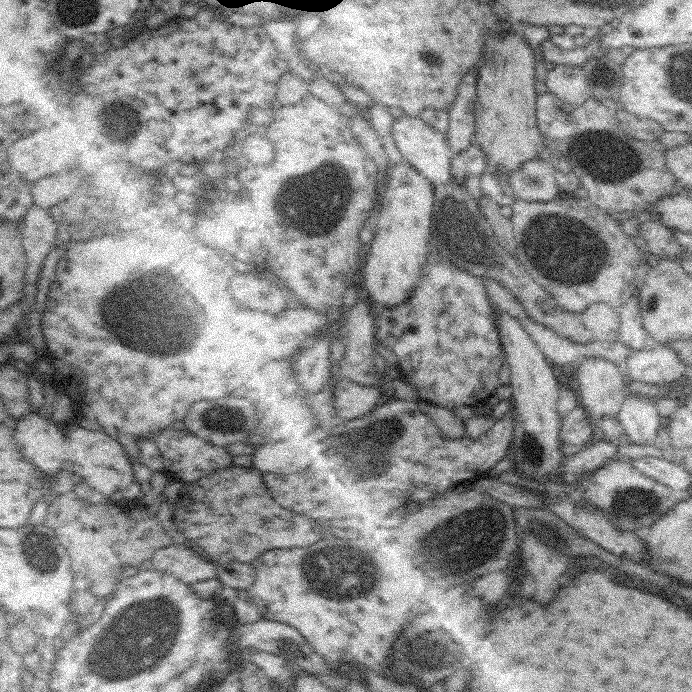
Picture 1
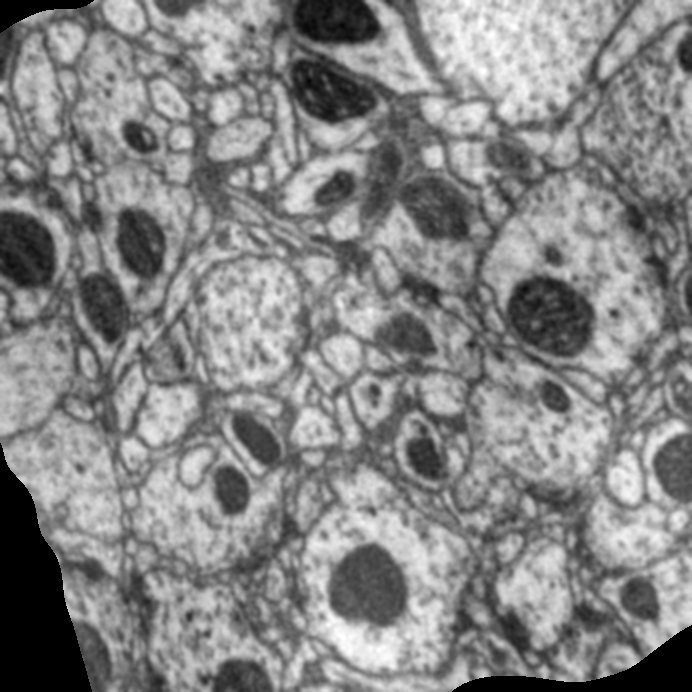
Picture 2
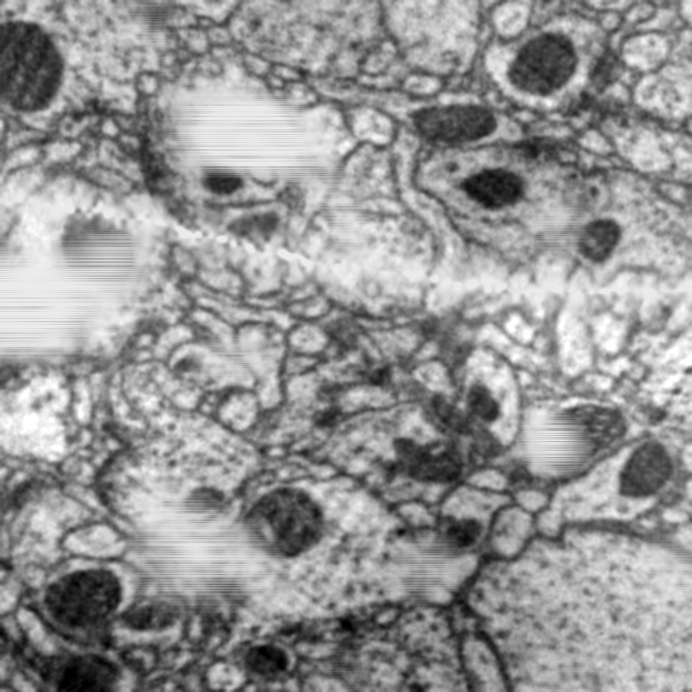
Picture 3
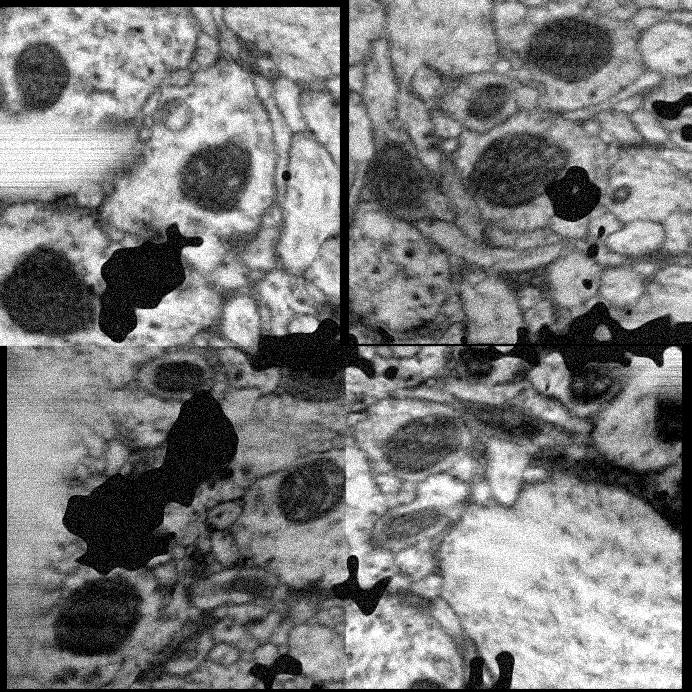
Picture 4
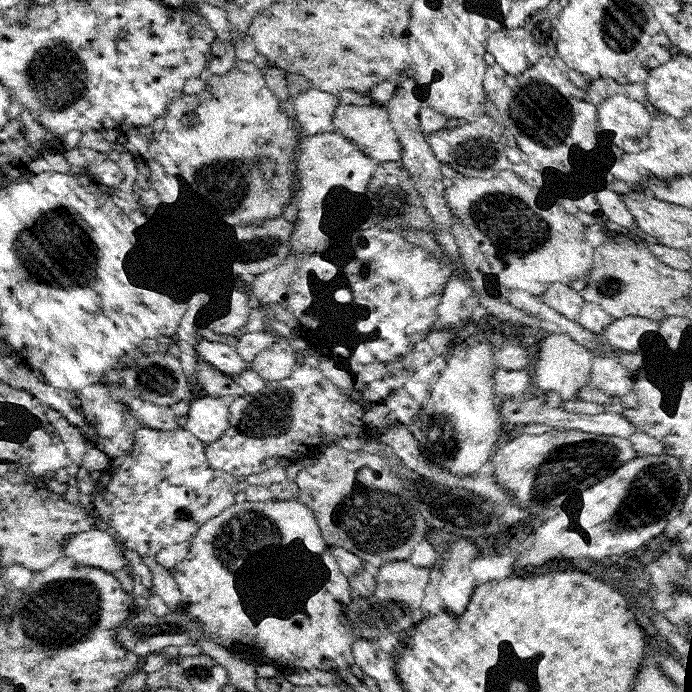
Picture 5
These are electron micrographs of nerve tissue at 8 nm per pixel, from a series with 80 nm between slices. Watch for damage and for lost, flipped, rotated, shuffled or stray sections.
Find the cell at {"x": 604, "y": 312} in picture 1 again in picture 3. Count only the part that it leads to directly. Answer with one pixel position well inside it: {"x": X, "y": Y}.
{"x": 552, "y": 268}

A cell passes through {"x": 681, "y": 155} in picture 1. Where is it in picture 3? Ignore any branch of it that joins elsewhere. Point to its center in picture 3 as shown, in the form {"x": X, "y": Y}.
{"x": 643, "y": 52}

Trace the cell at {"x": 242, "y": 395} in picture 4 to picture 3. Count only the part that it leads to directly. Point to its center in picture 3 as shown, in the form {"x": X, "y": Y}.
{"x": 238, "y": 409}

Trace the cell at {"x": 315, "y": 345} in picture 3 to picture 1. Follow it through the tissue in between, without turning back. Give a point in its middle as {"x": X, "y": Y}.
{"x": 352, "y": 401}

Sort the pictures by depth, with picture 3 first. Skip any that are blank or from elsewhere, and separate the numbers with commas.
3, 2, 5, 4, 1

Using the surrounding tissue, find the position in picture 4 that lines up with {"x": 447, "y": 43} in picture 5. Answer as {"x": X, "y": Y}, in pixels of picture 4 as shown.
{"x": 428, "y": 24}

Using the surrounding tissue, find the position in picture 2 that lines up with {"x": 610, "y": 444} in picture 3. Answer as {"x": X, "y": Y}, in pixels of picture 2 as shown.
{"x": 328, "y": 63}

